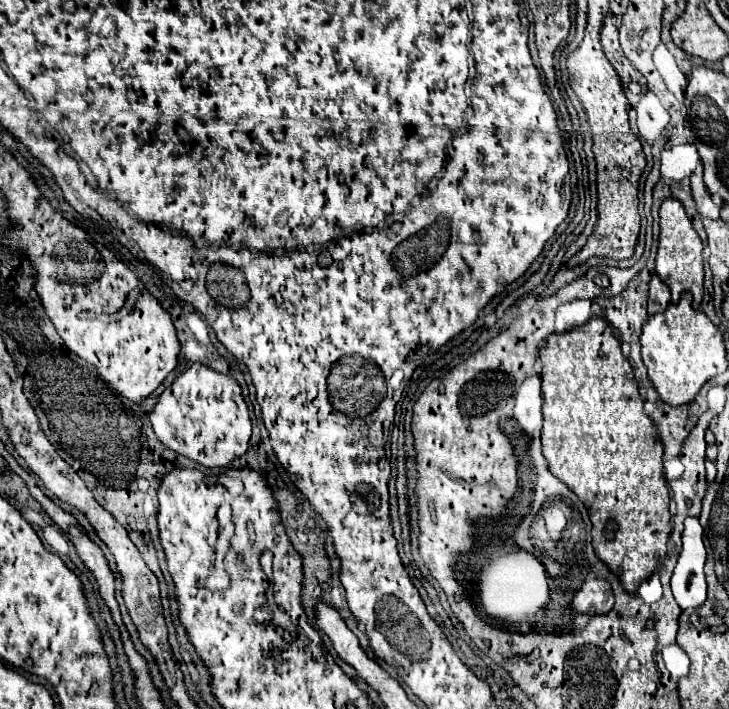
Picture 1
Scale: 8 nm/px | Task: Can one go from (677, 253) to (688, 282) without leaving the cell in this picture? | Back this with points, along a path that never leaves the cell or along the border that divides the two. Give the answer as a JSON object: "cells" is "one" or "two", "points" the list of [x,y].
{"cells":"one","points":[[680,268]]}

